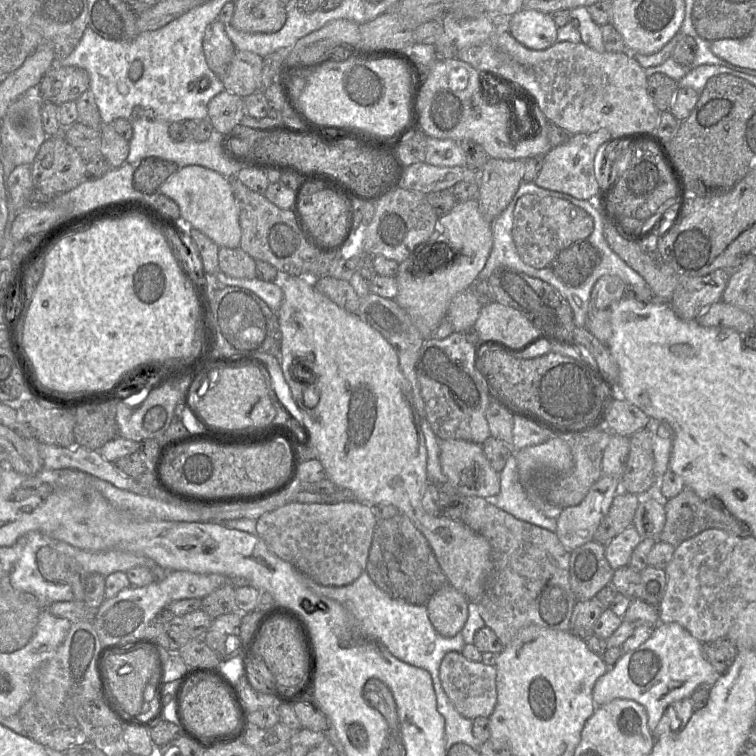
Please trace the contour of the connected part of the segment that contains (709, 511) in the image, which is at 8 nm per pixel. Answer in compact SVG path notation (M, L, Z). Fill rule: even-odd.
M691 488L684 489L675 497L665 503L666 521L658 540L678 547L682 542L694 537L707 529L720 529L729 534L745 537L751 535L751 529L747 524L738 520L721 506L713 505L701 499Z

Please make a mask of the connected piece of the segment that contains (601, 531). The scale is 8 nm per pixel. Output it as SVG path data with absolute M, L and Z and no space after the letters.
M620 490L613 498L609 511L600 522L592 541L605 546L616 535L632 526L641 497Z

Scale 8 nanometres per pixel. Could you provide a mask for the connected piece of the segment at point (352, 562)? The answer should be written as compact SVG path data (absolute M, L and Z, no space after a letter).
M293 501L258 518L256 535L264 540L272 553L315 582L324 586L345 586L365 570L376 522L371 506L360 501L322 504Z

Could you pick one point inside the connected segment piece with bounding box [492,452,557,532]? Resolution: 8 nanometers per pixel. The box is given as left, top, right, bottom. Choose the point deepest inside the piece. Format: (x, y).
(512, 498)

